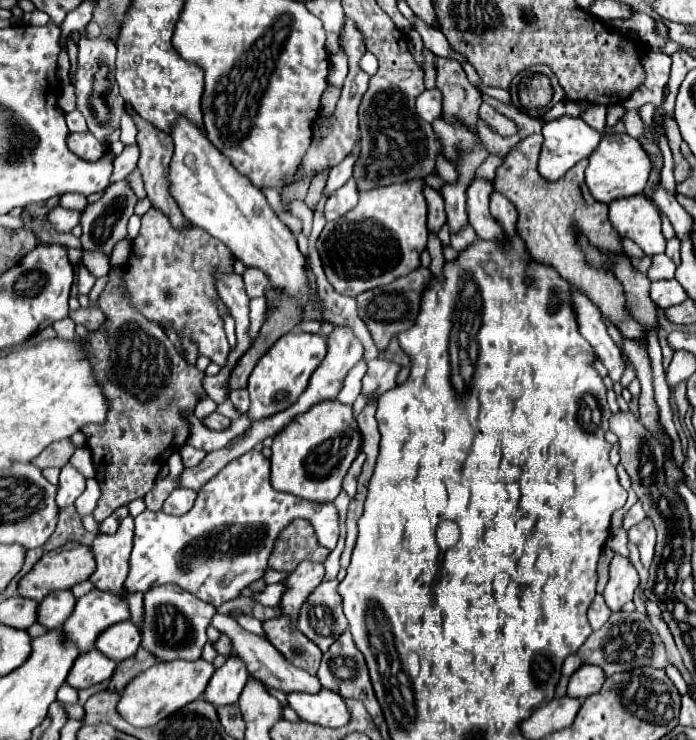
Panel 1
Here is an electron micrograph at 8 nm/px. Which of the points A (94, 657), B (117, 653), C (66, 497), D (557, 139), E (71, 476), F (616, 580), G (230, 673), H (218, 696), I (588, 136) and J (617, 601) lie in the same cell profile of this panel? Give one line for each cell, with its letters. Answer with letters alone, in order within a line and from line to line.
A
B
C E
D I
F J
G H

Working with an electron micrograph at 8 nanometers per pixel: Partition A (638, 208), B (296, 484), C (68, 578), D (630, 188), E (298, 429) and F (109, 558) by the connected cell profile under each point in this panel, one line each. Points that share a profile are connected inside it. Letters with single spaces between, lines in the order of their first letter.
A
B E
C
D
F

